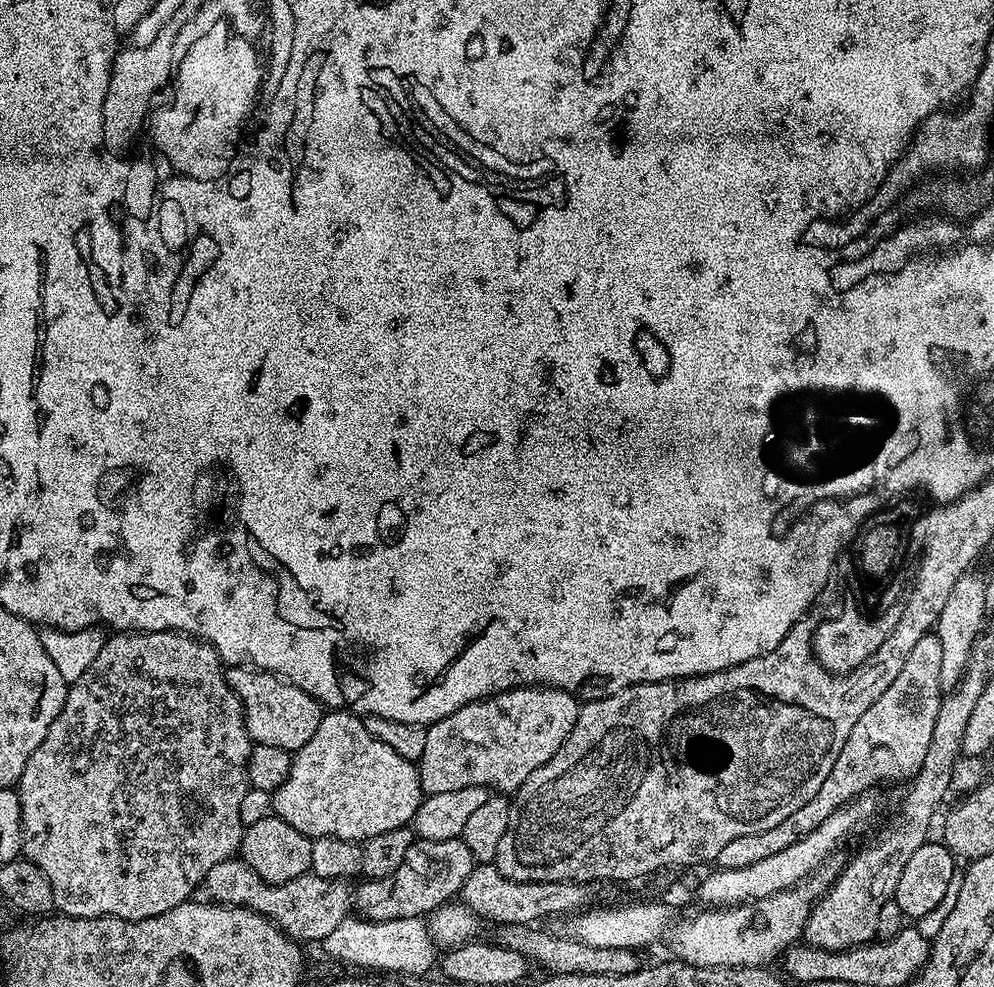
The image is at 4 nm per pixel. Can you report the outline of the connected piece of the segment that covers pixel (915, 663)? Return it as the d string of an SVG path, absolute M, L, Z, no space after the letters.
M935 634L918 638L914 642L914 650L906 654L906 662L902 662L902 670L898 670L898 678L886 686L885 692L878 697L878 702L854 722L854 730L850 730L850 738L846 738L846 746L838 750L838 758L834 758L834 770L826 774L826 782L818 786L818 794L806 802L806 806L794 810L790 818L778 822L778 826L770 826L770 830L758 830L758 834L742 834L742 838L734 838L727 846L718 850L714 861L716 868L741 868L754 862L762 862L762 858L771 858L773 854L786 850L786 846L794 846L810 830L822 826L830 814L834 814L845 804L851 804L858 796L871 793L871 788L879 784L888 784L891 780L911 781L926 762L926 750L930 750L930 738L934 738L934 722L938 718L942 689L942 642Z

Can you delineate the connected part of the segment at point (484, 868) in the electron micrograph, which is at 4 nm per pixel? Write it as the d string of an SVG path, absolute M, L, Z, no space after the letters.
M477 863L476 867L472 869L472 873L470 874L470 878L466 878L466 882L462 886L462 890L459 894L459 899L465 904L465 906L472 911L477 918L483 918L485 921L494 920L497 925L503 926L505 924L528 924L528 925L535 925L537 922L536 920L544 920L547 916L558 916L562 912L568 912L571 908L580 908L583 909L585 906L583 904L588 904L592 900L592 888L593 885L591 883L580 884L577 880L563 880L562 882L514 882L510 878L506 878L502 873L500 873L496 869L495 863Z

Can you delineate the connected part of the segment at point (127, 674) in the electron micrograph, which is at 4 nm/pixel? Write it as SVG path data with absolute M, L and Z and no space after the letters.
M182 632L167 634L112 634L105 639L98 658L71 684L58 718L46 730L42 746L30 754L26 770L18 785L22 802L23 859L34 862L46 878L50 878L51 907L65 916L81 916L89 920L95 916L117 916L123 920L145 920L166 914L174 906L189 903L192 891L204 883L206 874L224 860L233 859L240 852L246 825L242 822L242 798L246 798L248 759L254 741L248 736L244 721L244 707L230 690L224 677L226 665L207 640Z

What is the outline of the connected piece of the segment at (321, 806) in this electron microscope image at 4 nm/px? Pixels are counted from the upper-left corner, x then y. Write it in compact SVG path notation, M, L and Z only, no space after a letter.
M328 710L322 722L318 722L314 738L294 753L286 782L282 782L282 786L272 793L272 810L275 815L290 822L294 830L302 830L302 834L312 840L333 836L363 842L375 838L377 834L386 834L386 830L411 825L425 795L420 785L420 769L413 761L390 750L386 742L378 742L378 738L366 730L359 715L347 710Z

